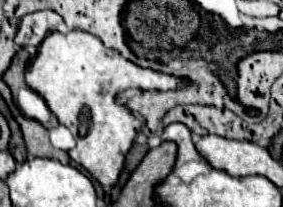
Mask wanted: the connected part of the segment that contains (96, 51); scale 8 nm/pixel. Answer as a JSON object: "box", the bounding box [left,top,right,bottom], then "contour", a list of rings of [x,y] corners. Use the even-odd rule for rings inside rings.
{"box":[25,31,191,187],"contour":[[[55,31],[47,35],[39,47],[39,53],[27,67],[25,81],[45,99],[59,123],[69,127],[75,135],[77,145],[69,151],[69,157],[103,187],[113,187],[119,181],[125,155],[137,133],[143,129],[143,121],[135,117],[127,105],[117,103],[117,95],[127,89],[169,91],[191,83],[187,77],[135,65],[119,51],[105,47],[101,39],[87,31],[71,31],[67,35]]]}

